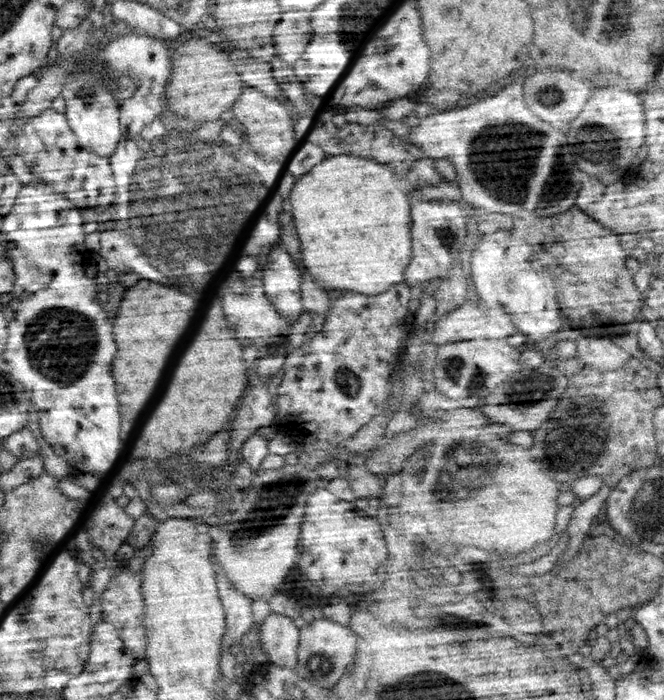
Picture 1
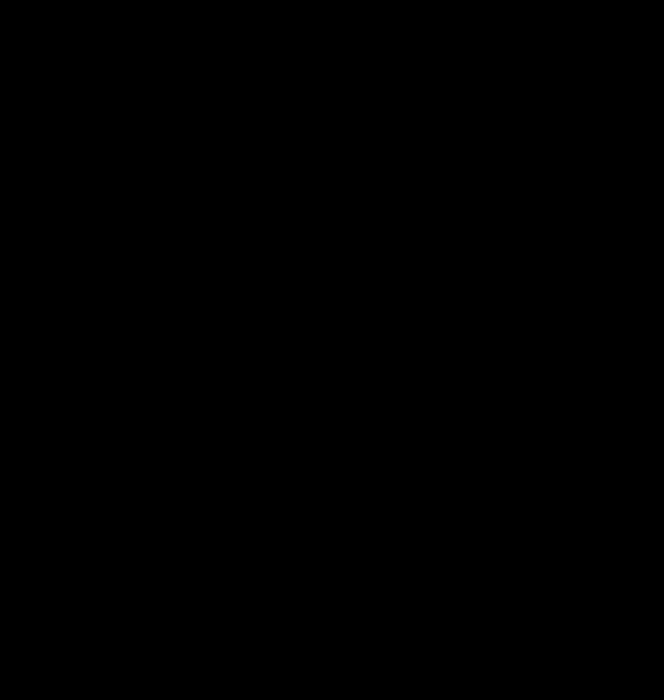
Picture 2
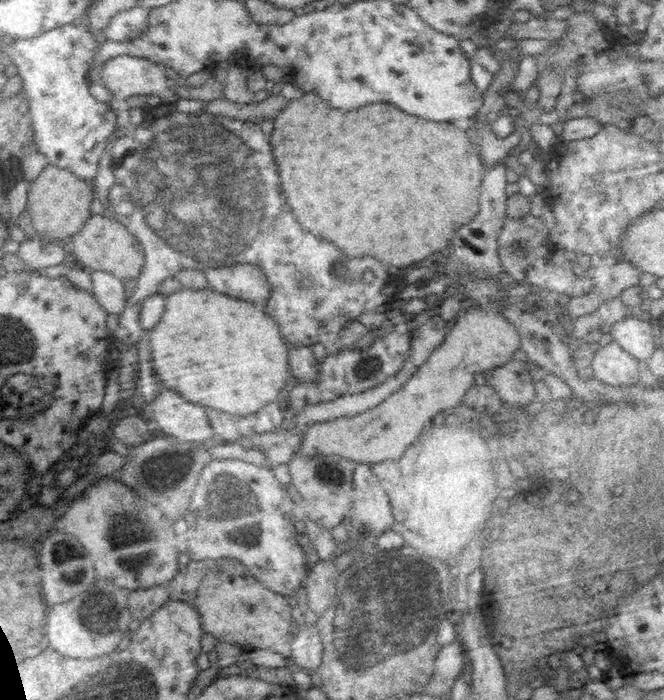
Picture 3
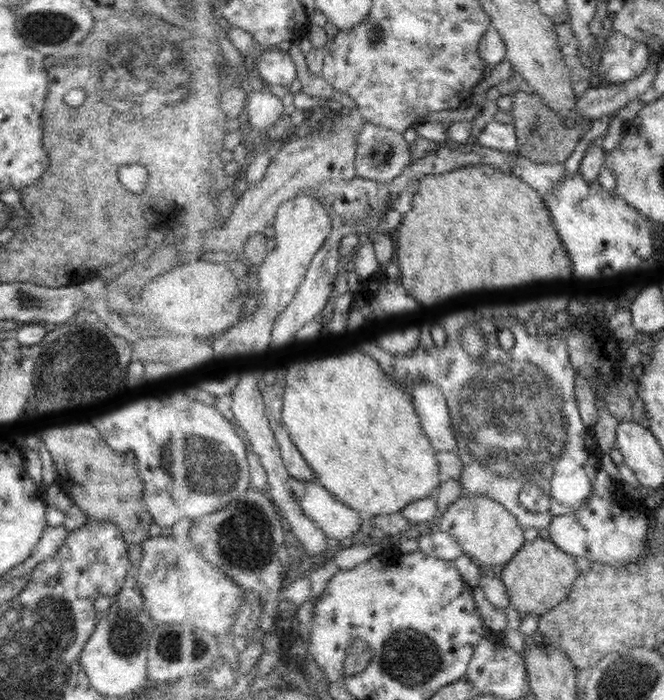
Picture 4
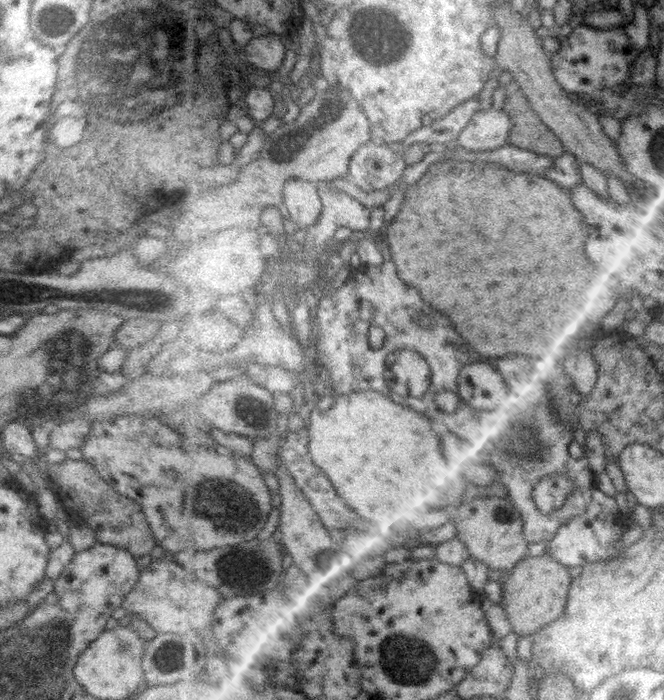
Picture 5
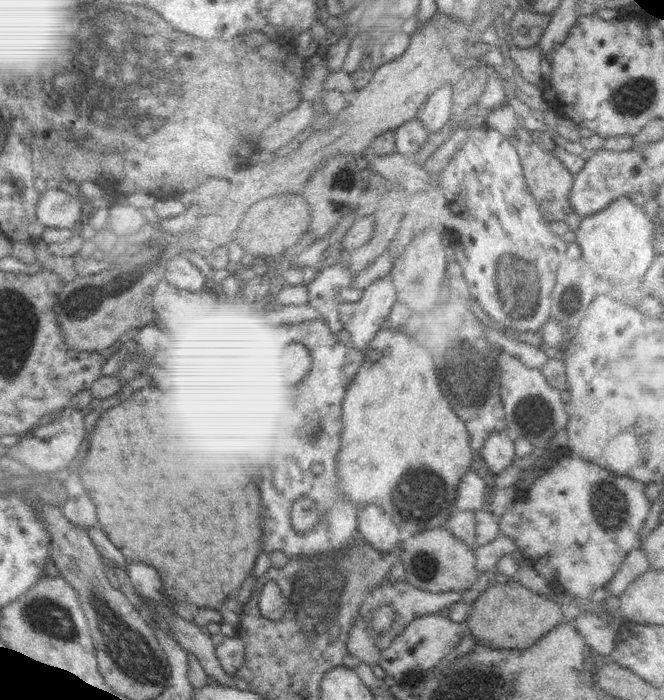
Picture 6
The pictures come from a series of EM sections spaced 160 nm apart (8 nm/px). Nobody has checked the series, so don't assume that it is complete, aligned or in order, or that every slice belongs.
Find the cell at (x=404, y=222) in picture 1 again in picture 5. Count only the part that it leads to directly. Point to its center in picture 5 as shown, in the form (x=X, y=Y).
(x=390, y=465)

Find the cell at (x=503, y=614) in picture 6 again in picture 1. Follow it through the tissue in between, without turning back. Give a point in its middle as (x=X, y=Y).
(x=200, y=82)

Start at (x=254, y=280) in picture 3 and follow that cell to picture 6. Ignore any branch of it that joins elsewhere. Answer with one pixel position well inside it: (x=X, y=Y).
(x=376, y=529)

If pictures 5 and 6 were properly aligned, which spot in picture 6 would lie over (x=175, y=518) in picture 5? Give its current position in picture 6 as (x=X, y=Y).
(x=535, y=236)

